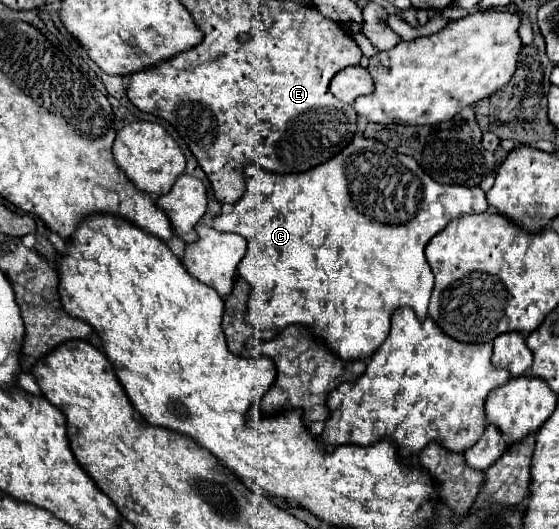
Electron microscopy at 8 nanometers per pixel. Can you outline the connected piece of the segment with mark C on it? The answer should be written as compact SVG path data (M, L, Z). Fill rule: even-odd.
M358 132L340 154L336 154L328 162L324 162L318 168L312 168L308 172L274 174L274 172L266 172L264 168L260 168L256 164L246 166L246 190L244 190L242 198L232 206L232 210L228 214L224 214L224 212L218 214L214 218L212 226L222 232L240 234L248 242L248 252L238 266L238 274L252 286L252 292L250 292L248 299L248 322L252 326L256 326L260 330L268 330L268 328L286 328L290 324L308 324L316 336L322 336L322 340L328 340L328 346L332 348L332 352L336 356L342 356L344 360L356 360L356 358L368 358L386 340L388 328L390 328L390 316L396 308L410 306L410 308L414 308L414 312L418 314L420 320L426 318L428 300L430 300L432 286L434 286L434 274L424 258L426 244L430 242L430 238L434 238L434 234L438 234L456 216L478 214L478 212L486 212L486 210L488 210L486 194L480 190L479 185L468 187L461 184L440 184L440 182L432 180L412 156L402 154L402 152L386 146L380 140L366 138Z

